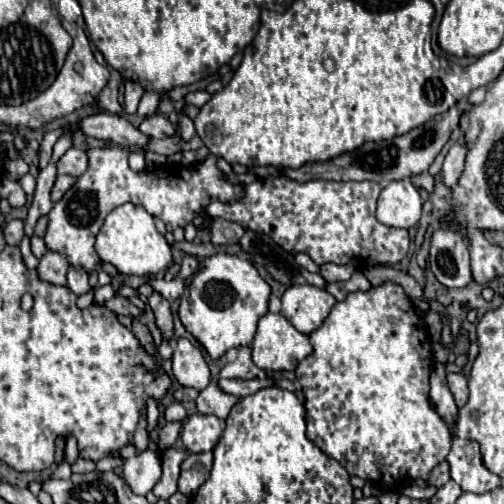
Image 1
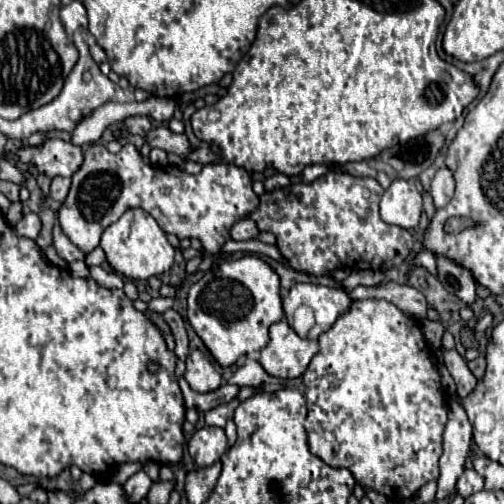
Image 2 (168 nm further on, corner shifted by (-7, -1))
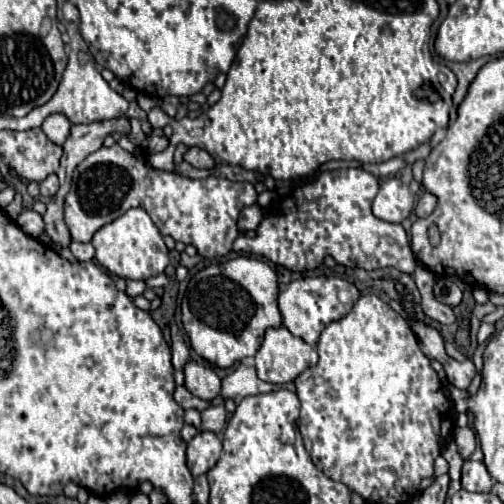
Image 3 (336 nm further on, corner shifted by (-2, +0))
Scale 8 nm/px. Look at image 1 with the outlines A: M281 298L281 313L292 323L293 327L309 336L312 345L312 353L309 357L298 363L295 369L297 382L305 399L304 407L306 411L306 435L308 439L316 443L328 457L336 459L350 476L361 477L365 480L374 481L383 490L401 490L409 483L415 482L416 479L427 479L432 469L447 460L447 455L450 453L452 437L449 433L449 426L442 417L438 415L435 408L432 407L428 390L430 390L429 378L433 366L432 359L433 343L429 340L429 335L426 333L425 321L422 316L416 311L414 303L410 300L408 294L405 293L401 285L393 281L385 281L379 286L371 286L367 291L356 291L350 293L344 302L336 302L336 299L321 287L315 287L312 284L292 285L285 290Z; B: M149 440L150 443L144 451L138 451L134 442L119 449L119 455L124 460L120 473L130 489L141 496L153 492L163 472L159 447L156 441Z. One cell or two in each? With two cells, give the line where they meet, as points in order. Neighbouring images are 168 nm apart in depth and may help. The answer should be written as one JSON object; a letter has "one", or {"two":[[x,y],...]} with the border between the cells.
{"A":{"two":[[336,302],[323,322],[308,335]]},"B":"one"}

